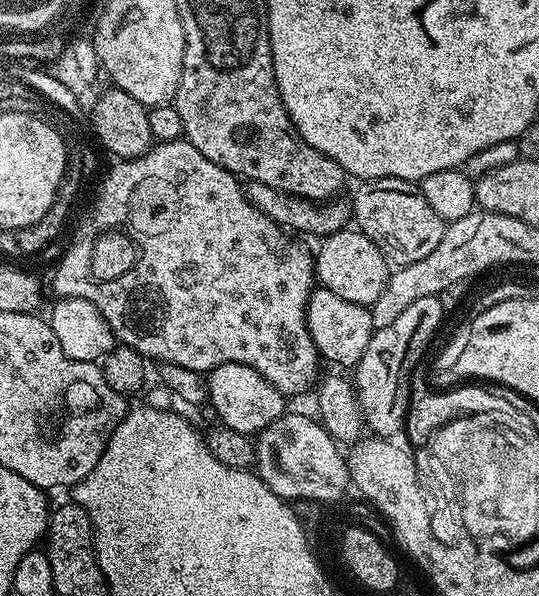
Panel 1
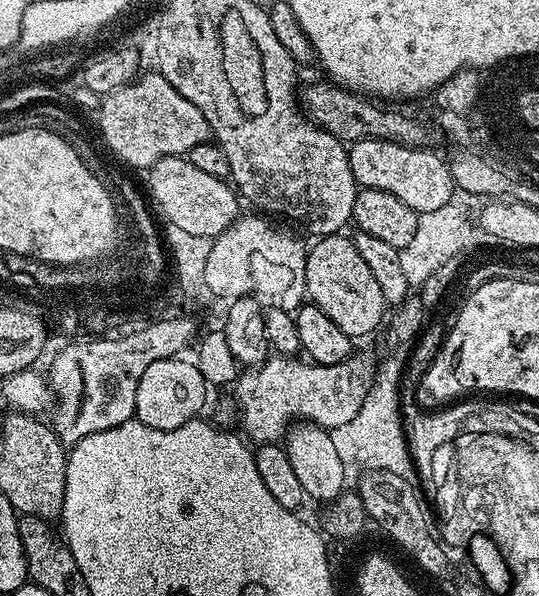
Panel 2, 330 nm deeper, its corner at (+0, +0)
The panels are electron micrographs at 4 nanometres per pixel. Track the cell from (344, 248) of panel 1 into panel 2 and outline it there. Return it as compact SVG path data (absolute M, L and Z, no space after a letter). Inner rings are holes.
M337 234L319 237L315 243L307 249L307 299L319 306L330 322L337 324L347 336L359 338L370 335L379 326L386 305L370 266L366 266L366 262L362 262L362 254L358 254L355 239L348 237L347 240L344 234Z

